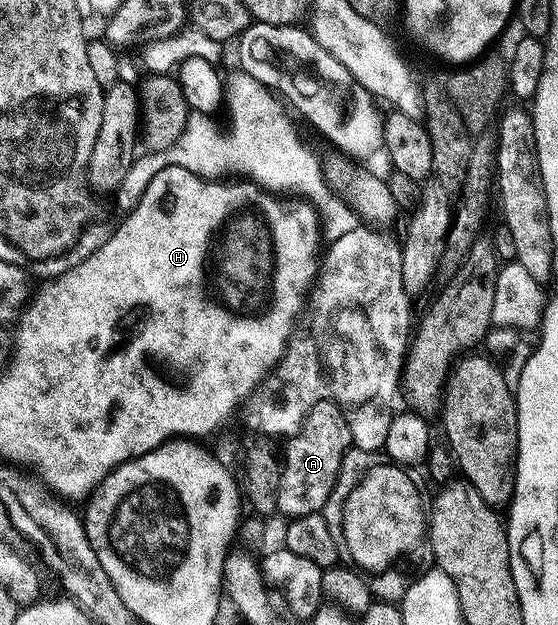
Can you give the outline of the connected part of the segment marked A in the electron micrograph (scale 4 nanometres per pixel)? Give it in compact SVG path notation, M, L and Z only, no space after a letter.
M330 401L315 404L308 411L308 417L300 427L298 435L291 437L287 444L288 449L283 449L282 452L276 507L281 513L284 511L285 517L288 518L321 513L330 498L331 491L335 489L344 452L354 444L352 424L345 409Z

